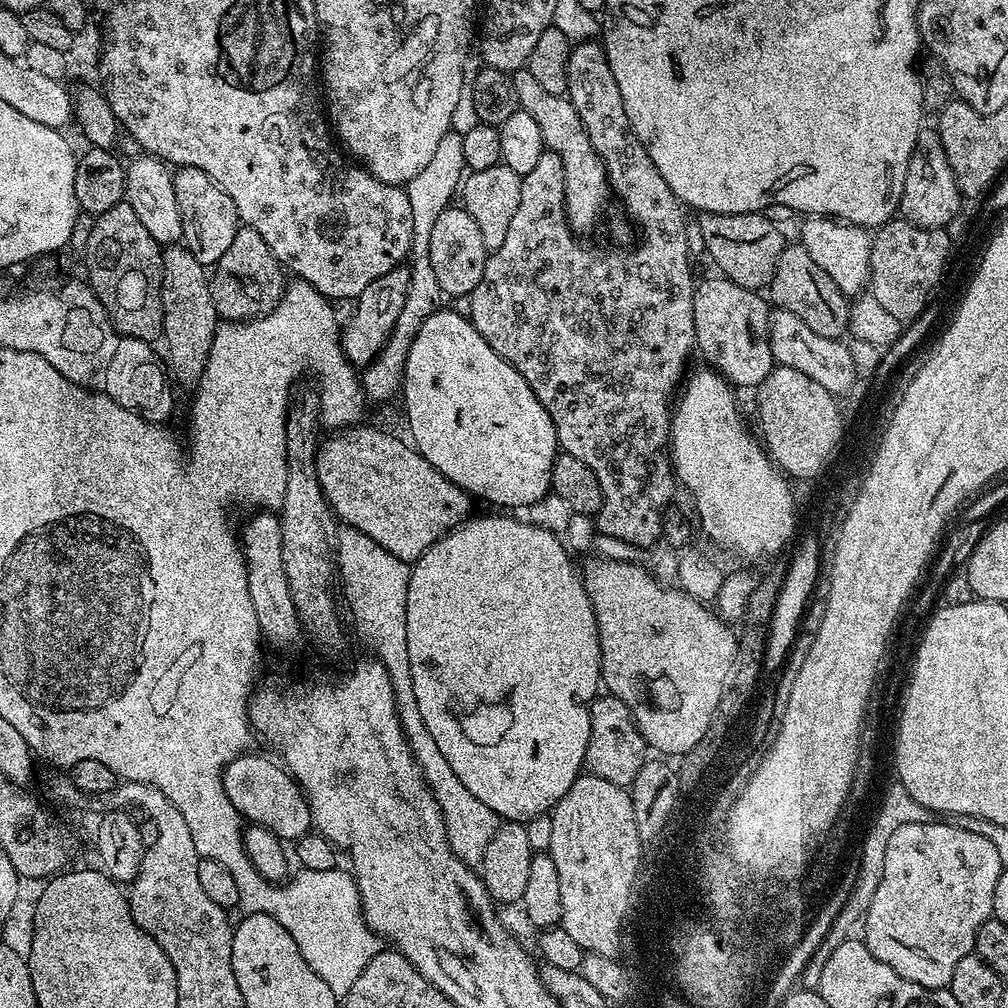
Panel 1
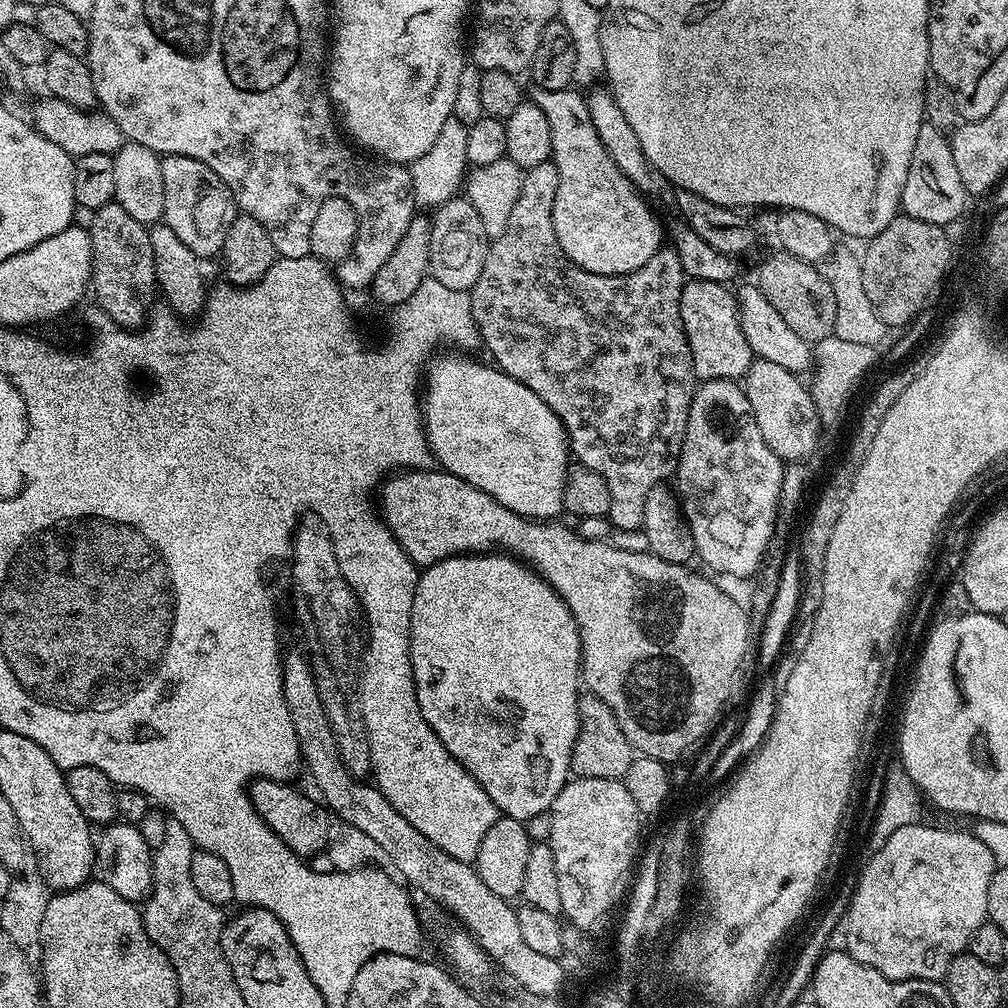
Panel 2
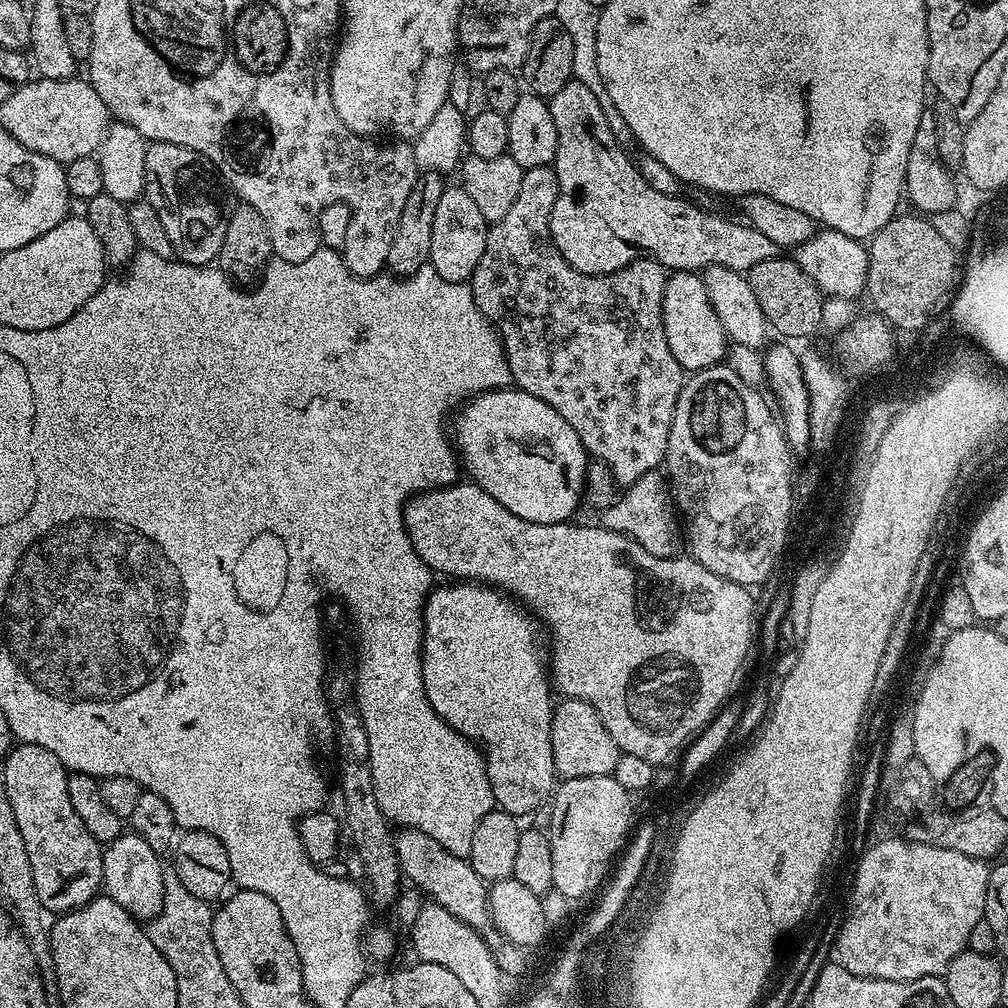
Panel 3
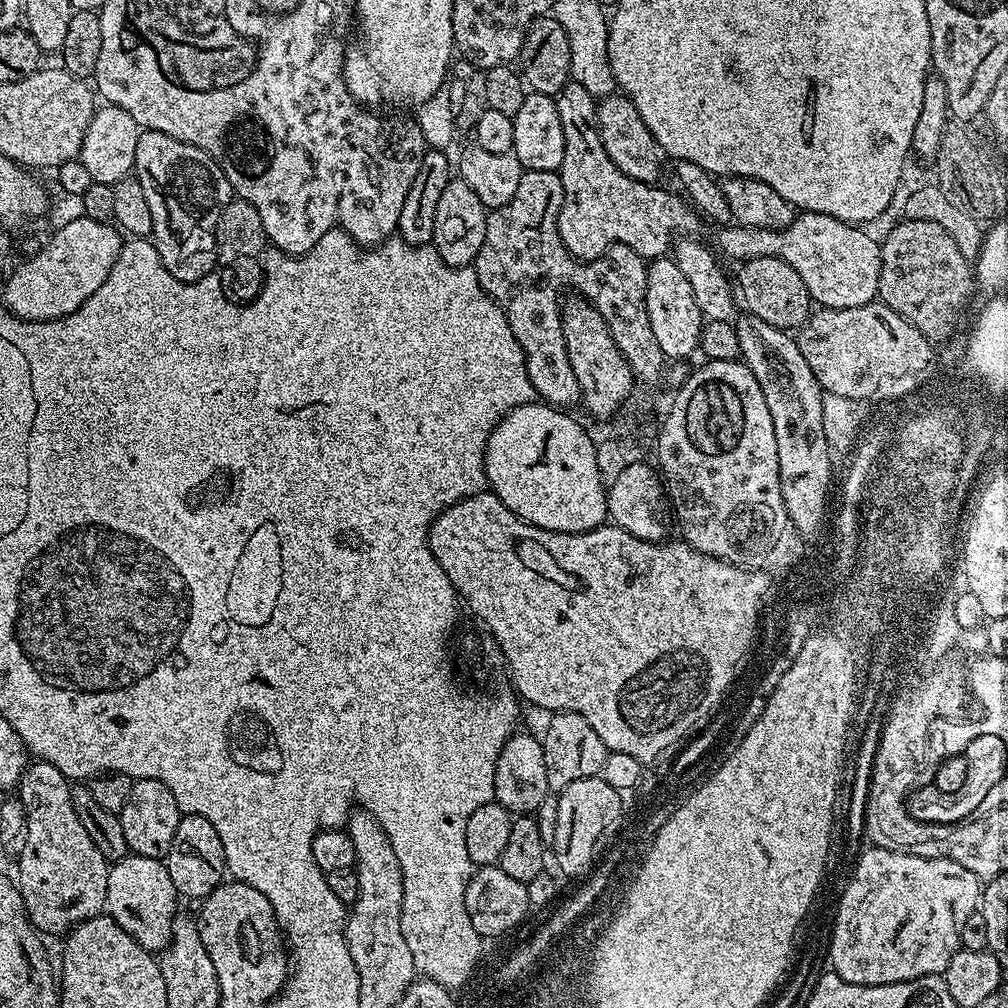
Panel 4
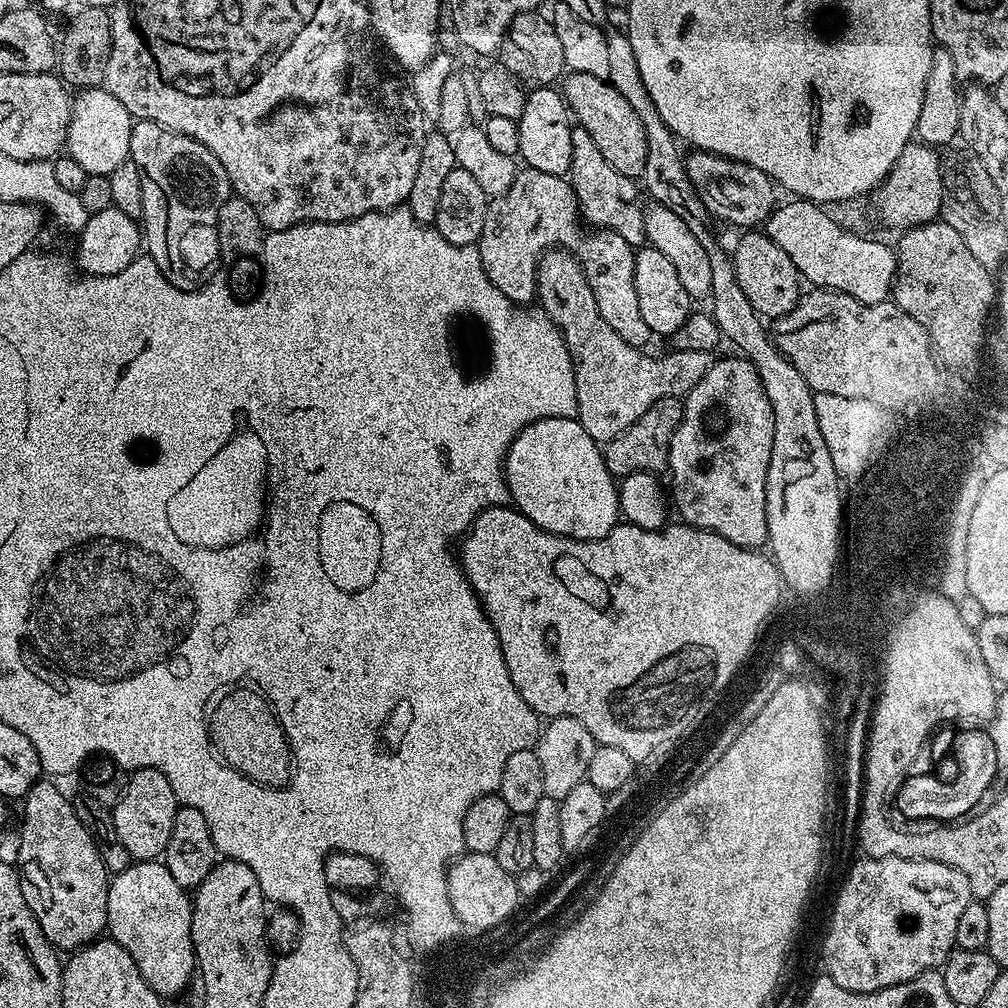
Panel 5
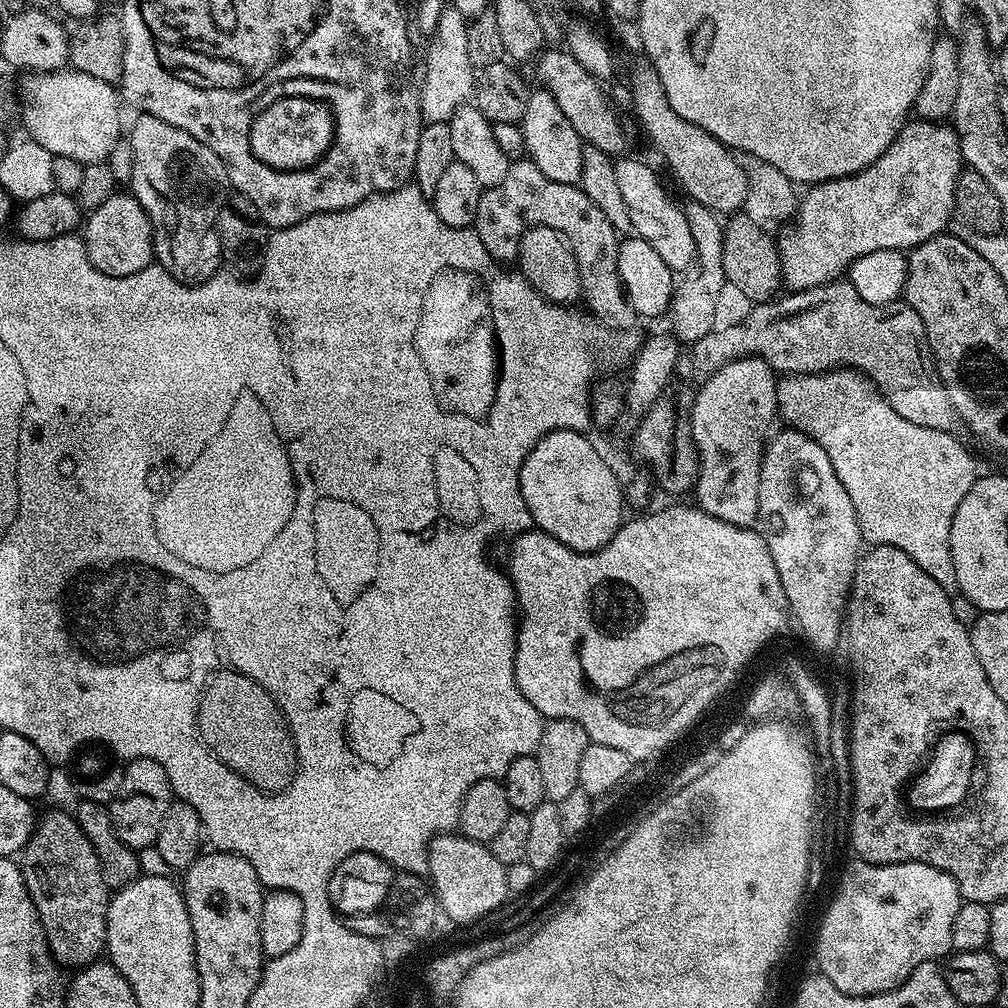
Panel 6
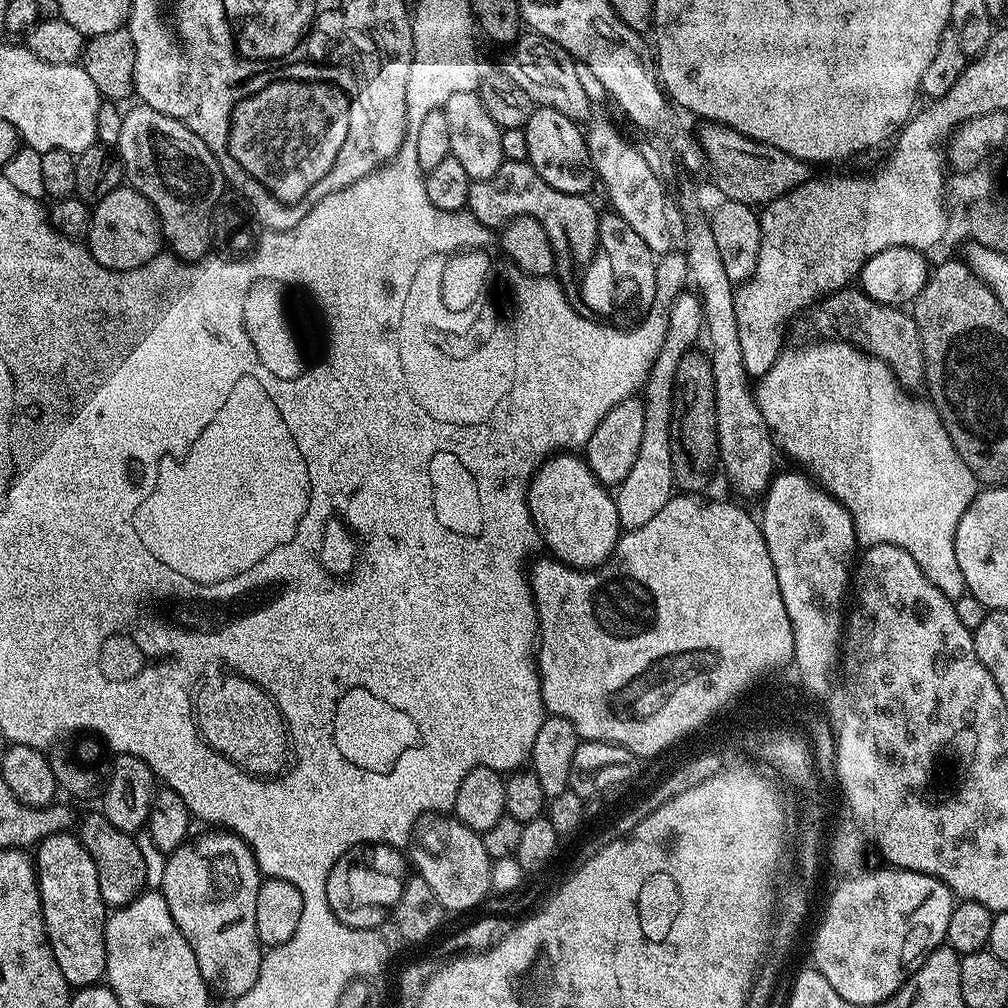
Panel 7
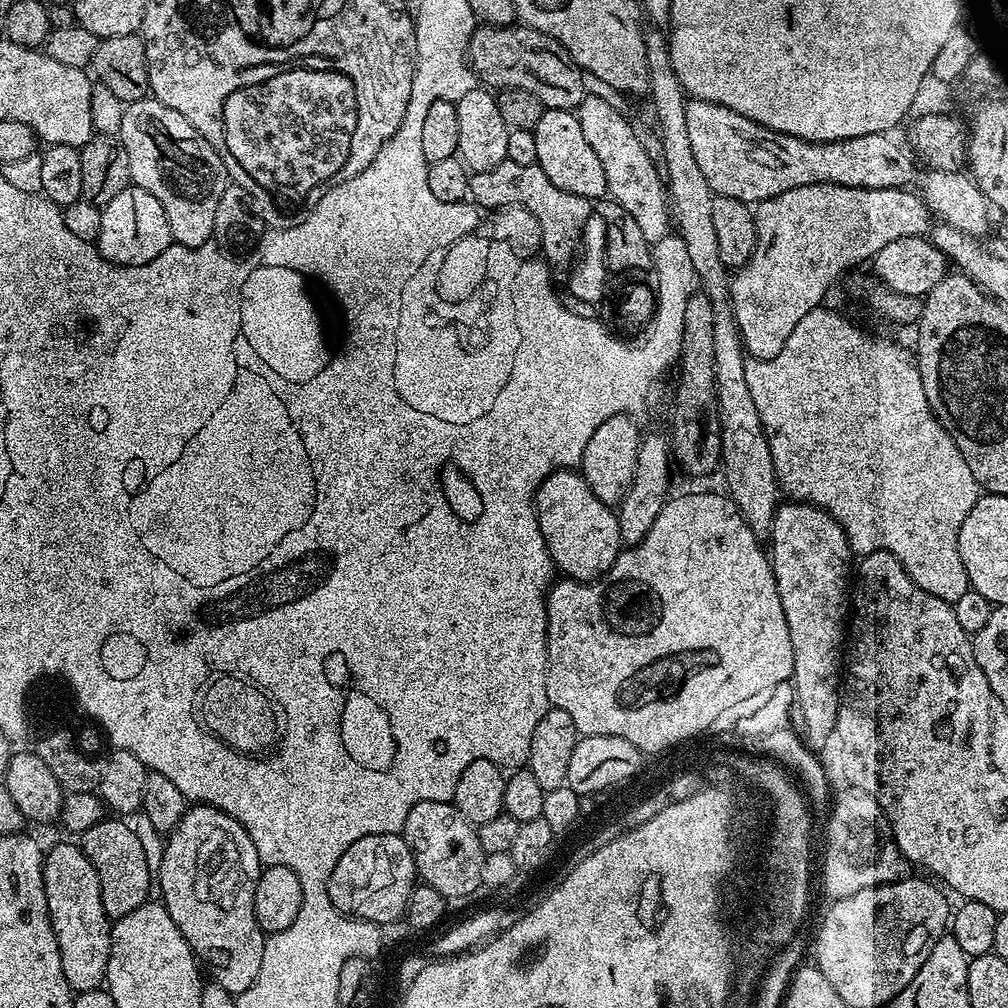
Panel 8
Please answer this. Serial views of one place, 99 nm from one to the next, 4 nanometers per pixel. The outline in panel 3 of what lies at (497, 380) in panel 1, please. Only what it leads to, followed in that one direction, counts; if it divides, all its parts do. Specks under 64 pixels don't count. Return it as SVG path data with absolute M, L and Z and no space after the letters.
M509 386L507 388L498 388L491 392L482 392L479 396L472 397L455 413L454 444L458 449L458 456L462 461L463 471L472 475L469 477L471 477L474 483L482 490L486 490L486 494L490 494L490 498L502 502L502 506L506 506L506 510L510 510L510 514L518 514L518 518L526 518L526 522L563 524L575 517L572 515L575 514L576 507L581 507L584 490L584 472L589 466L590 457L585 452L578 434L574 434L574 426L570 426L570 422L566 422L566 418L562 418L562 414L558 414L558 410L554 410L549 404L542 402L542 398L534 398L534 394L526 394L515 386Z

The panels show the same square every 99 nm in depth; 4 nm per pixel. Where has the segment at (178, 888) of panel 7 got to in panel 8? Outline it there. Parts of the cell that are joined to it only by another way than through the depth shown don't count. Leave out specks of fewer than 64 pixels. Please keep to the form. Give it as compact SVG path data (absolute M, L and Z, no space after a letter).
M193 803L191 807L185 811L184 817L178 822L178 826L173 832L167 833L164 844L164 853L160 856L160 868L158 864L158 892L161 892L162 903L166 911L170 914L170 918L174 918L174 922L178 926L178 930L182 930L182 938L186 938L186 942L192 947L192 953L197 961L206 969L211 979L218 986L222 986L222 990L233 994L239 994L247 990L254 982L254 978L258 978L258 970L262 970L262 950L264 949L264 941L266 933L258 926L258 918L254 914L254 890L256 883L262 871L262 859L260 857L259 847L252 841L252 836L246 834L246 830L234 818L230 818L230 814L226 814L217 808L211 808L208 804Z

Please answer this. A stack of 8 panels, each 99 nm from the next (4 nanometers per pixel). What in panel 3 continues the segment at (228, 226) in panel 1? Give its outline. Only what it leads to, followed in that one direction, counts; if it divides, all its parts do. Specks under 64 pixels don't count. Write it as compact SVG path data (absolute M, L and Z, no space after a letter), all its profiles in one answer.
M174 142L149 143L146 150L146 182L144 183L144 196L157 211L162 220L166 235L172 243L173 253L183 263L211 265L219 257L222 250L222 238L226 238L226 222L230 211L228 204L229 193L226 191L225 181L216 167L202 154L190 150L186 146L178 146Z

